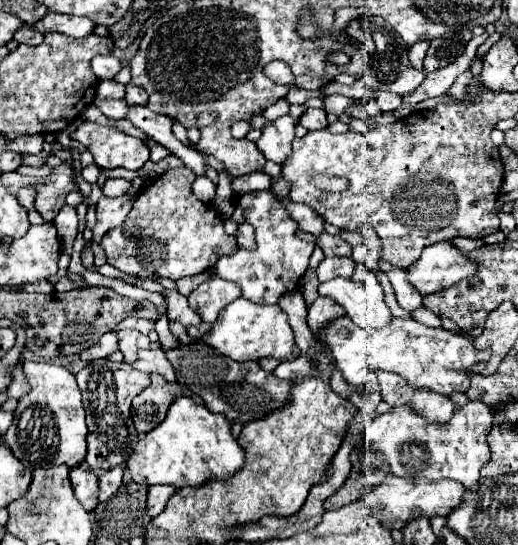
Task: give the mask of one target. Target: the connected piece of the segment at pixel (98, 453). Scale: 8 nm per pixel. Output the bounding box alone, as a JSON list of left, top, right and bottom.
[77,359,149,473]

